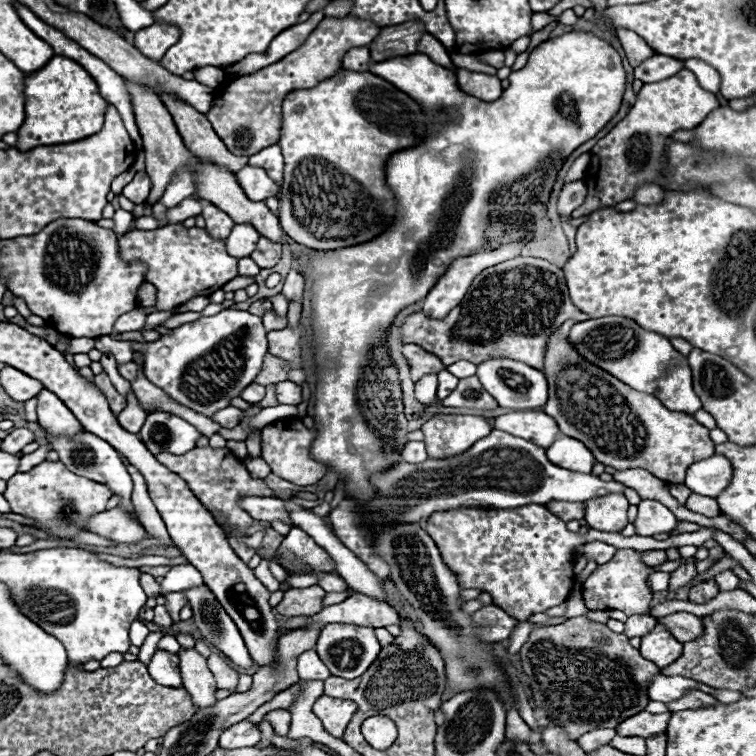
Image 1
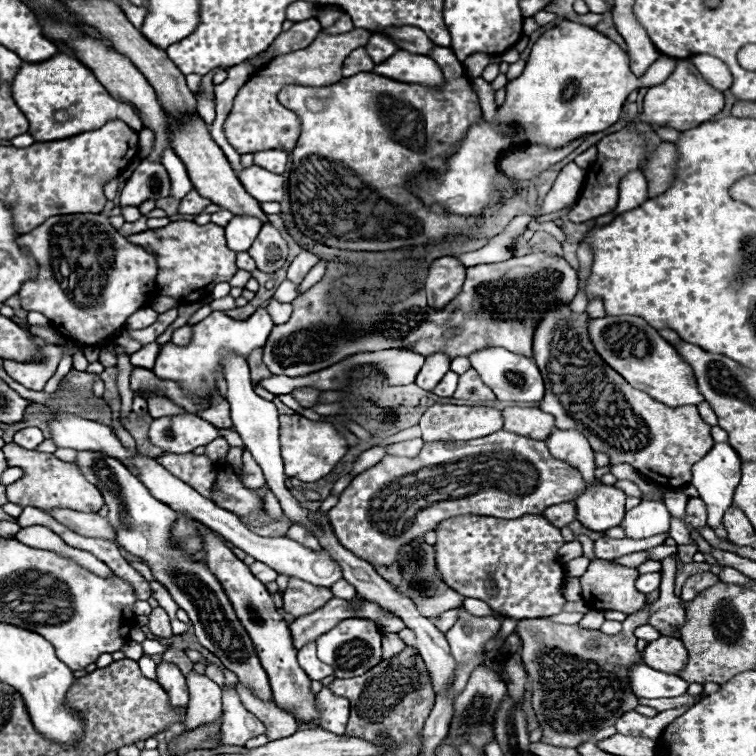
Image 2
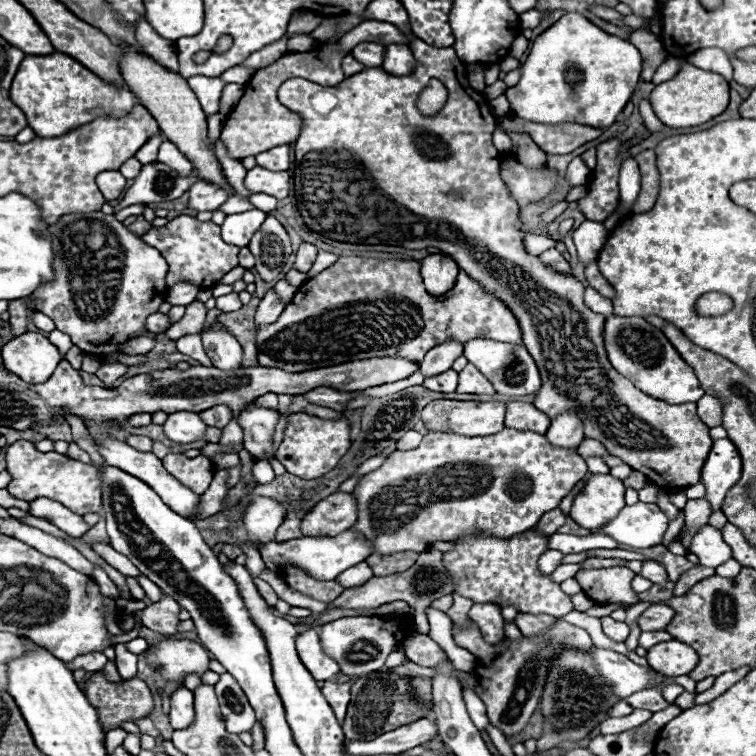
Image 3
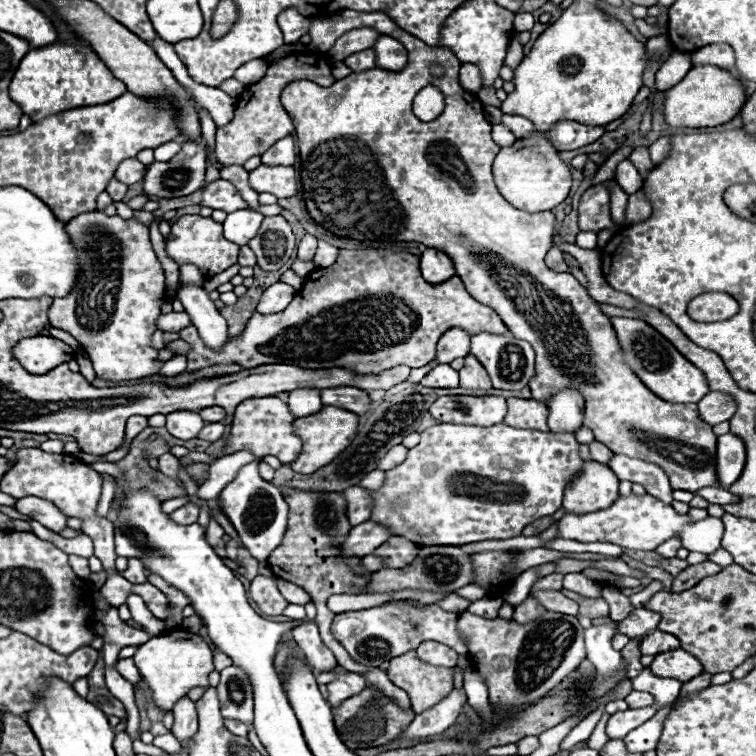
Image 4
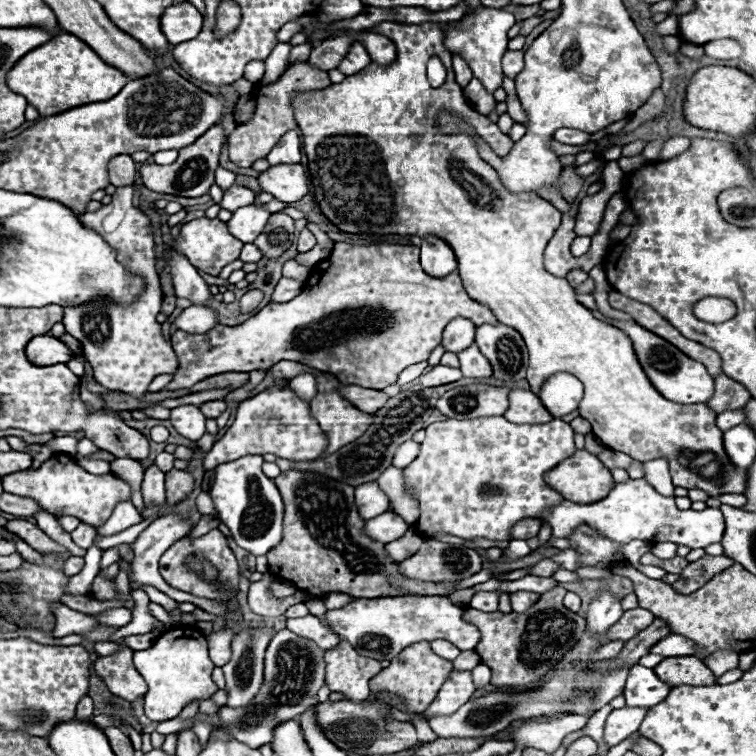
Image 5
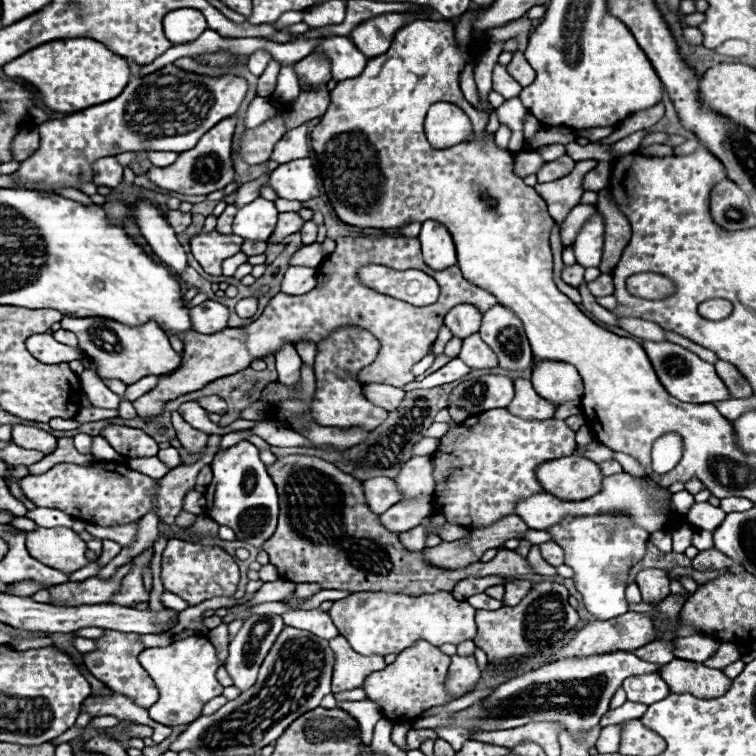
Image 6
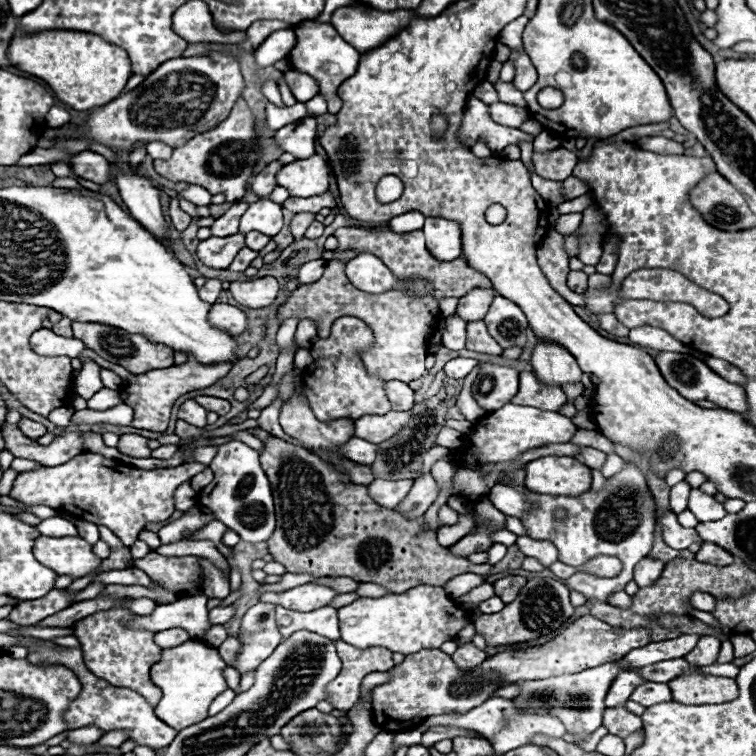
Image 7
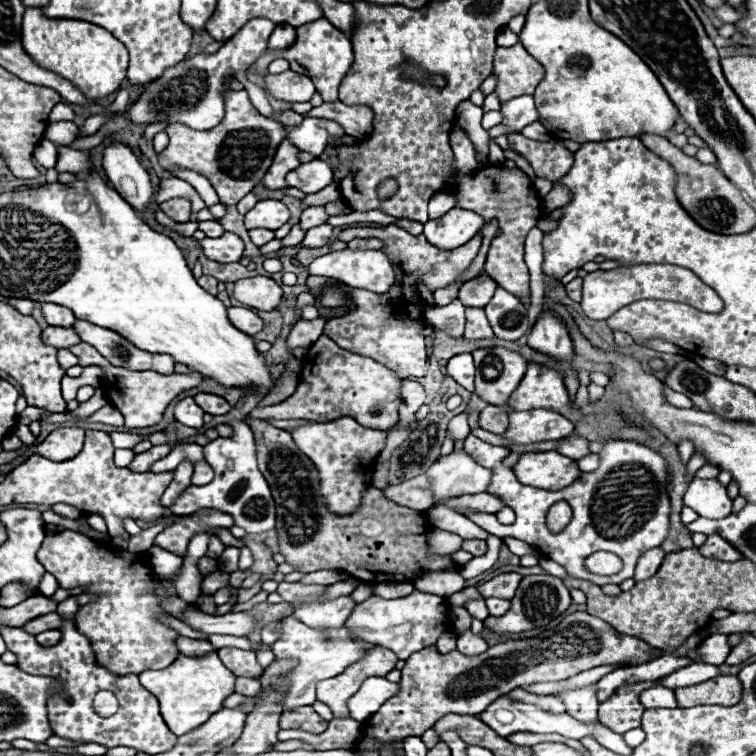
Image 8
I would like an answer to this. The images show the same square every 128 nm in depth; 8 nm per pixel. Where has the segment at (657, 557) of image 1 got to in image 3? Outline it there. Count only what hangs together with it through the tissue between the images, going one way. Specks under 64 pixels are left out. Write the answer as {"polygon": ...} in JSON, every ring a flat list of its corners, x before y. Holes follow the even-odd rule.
{"polygon":[[588,558,584,562,580,562,582,568,610,568,610,566,624,566,628,560,620,560,620,558]]}

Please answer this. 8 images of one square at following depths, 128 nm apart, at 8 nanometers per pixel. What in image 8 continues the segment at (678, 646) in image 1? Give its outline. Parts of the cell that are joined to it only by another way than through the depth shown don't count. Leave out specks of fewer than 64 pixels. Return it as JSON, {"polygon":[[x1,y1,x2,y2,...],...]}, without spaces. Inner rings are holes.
{"polygon":[[716,676,696,686,676,688,678,706,734,706,740,702,742,684,736,676]]}

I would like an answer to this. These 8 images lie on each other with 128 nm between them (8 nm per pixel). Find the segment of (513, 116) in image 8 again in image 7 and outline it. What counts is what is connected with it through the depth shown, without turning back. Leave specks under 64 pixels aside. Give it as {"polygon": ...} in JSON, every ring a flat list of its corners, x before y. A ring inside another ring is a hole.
{"polygon":[[496,80,494,82,498,94,500,94,500,102,506,102,506,104,514,104,514,106,526,106,524,98,522,98,522,92,516,90,510,82,502,82,502,80],[546,87,538,93,537,100,543,108,555,109,562,105,564,97,560,90]]}

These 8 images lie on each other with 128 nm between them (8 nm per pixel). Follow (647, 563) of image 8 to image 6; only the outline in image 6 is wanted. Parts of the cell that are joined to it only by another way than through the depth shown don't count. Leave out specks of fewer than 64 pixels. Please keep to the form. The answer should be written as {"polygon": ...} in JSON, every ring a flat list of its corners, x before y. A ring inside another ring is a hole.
{"polygon":[[646,568,636,576,636,584,642,592,642,602,658,606,670,594,670,580,664,570]]}

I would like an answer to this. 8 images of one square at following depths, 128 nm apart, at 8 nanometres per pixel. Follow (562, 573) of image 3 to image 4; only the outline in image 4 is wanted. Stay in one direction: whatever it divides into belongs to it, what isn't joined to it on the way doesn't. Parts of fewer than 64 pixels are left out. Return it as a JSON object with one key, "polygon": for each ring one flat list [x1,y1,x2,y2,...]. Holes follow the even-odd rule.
{"polygon":[[554,572,554,574,550,574,550,576,544,576,544,578,540,578,536,584,534,584,534,588,540,588,540,590,562,590,562,574,558,574,558,572]]}

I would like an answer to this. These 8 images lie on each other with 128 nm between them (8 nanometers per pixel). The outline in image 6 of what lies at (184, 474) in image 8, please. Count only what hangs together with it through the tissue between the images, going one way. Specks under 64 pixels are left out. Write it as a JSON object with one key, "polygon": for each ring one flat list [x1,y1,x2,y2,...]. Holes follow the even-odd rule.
{"polygon":[[190,490,186,494,186,500,184,500,184,510,192,512,192,514,204,514,206,512,206,498,204,498,204,494,196,492,196,490]]}

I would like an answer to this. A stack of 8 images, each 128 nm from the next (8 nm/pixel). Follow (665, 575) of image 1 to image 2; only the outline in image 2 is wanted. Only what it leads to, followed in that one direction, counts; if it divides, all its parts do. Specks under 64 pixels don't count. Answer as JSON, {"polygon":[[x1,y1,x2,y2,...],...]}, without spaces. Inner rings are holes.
{"polygon":[[652,572,652,574,642,574,638,580,636,580,636,588,644,594,650,594,654,590,660,588,660,580,662,580,662,574,660,572]]}

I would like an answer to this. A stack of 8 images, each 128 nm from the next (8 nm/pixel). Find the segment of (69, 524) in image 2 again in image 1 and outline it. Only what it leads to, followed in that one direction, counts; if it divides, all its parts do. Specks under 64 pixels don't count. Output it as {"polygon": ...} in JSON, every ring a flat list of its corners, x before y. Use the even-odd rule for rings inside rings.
{"polygon":[[122,506,100,512,88,520,88,530,120,544,136,544,148,538,144,526]]}

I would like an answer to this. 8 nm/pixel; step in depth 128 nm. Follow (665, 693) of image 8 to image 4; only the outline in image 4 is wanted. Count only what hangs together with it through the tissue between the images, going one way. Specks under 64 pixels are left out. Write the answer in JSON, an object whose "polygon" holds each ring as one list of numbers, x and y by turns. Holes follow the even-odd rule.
{"polygon":[[632,638,624,648,622,648,622,656,624,660,628,660,628,672,634,672,634,670,642,670,644,666,640,664,640,650,638,650,638,644,636,640],[632,690,626,698,630,708,642,708,642,706,652,706,654,704,654,696,648,692]]}

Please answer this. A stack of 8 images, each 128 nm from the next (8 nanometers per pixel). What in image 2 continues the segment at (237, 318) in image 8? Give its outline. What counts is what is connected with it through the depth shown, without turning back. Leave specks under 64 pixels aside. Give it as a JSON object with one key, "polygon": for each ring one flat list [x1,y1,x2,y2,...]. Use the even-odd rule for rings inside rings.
{"polygon":[[142,308,138,312,134,312,126,322,124,322,124,328,126,330,142,330,142,328,148,328,150,324,154,324,158,318,158,314,152,310,152,308]]}

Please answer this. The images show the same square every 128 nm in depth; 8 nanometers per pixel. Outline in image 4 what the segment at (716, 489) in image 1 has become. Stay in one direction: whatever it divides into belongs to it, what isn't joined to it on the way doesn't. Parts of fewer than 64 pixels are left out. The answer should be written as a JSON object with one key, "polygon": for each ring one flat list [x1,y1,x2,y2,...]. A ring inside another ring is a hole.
{"polygon":[[734,434,718,436,718,450,716,450,716,478,722,488,730,488,734,484,746,462,746,448,744,442]]}

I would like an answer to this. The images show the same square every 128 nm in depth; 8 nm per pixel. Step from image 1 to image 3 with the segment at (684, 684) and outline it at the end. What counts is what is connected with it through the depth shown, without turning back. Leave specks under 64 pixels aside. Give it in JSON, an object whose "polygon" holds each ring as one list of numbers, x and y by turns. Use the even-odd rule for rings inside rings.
{"polygon":[[594,648,594,662,598,666,598,672,606,678,612,692,618,694,620,698,646,690,646,688,650,690,658,688,668,702,674,702,684,692,684,688,672,682,670,676,662,676,660,672,652,668,634,664,624,654,604,650,604,648]]}

